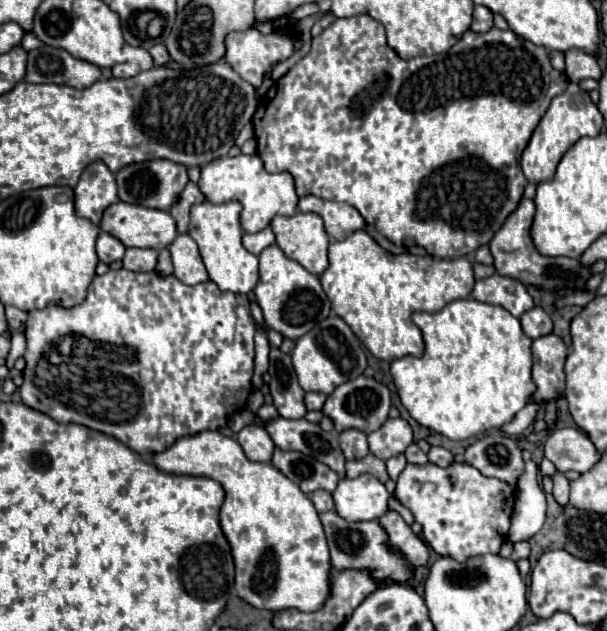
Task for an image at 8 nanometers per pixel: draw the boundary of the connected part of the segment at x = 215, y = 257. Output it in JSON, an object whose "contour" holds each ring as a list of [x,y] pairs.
{"contour":[[[204,201],[204,203],[192,205],[188,235],[198,243],[200,255],[210,279],[222,291],[234,291],[234,293],[246,295],[254,289],[254,283],[258,283],[258,257],[248,253],[242,245],[244,231],[240,227],[240,211],[242,211],[242,205],[238,201],[228,201],[220,205]]]}

